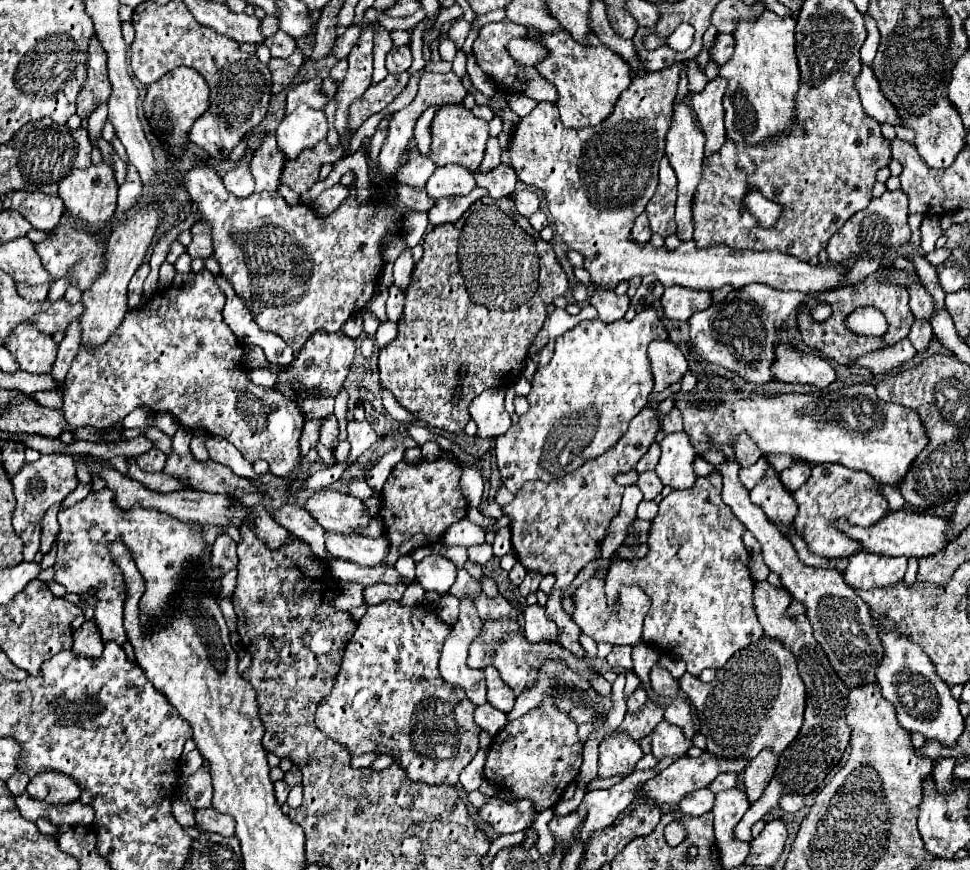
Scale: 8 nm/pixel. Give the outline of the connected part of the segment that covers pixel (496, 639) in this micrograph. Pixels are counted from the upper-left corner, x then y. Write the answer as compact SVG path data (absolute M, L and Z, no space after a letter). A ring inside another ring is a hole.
M501 617L501 619L485 619L481 627L481 635L471 643L467 665L473 669L485 669L487 663L497 667L503 681L513 690L518 697L526 687L531 687L537 682L537 672L545 661L561 659L568 667L575 670L587 683L593 681L593 665L587 659L579 659L573 653L563 649L557 643L529 643L521 633L517 617Z

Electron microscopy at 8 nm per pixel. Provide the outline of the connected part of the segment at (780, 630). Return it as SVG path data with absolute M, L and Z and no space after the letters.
M767 581L755 583L753 591L753 605L759 623L763 625L765 635L779 639L785 647L797 655L799 675L807 687L807 709L805 709L805 723L797 735L797 739L781 753L777 771L767 785L765 793L759 801L755 801L749 811L743 815L739 825L735 827L735 839L737 841L751 841L751 827L755 821L759 821L767 811L777 807L777 801L781 795L797 793L797 795L809 795L817 787L823 785L829 771L841 761L845 747L851 739L851 729L845 723L845 707L847 707L847 687L845 683L835 675L835 669L827 663L827 657L821 649L821 645L813 637L811 623L805 615L789 615L787 609L791 605L793 597L783 587L773 587Z

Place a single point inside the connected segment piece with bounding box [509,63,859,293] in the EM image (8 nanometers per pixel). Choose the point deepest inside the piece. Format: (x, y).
(597, 181)

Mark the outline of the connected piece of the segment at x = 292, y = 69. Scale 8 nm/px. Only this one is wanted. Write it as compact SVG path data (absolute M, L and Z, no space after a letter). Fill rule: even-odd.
M295 51L289 59L271 59L267 63L267 67L271 71L271 77L273 77L273 87L271 87L273 95L283 91L293 81L301 63L303 63L303 53L301 51Z

